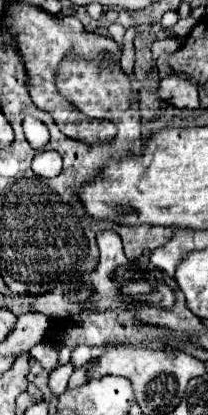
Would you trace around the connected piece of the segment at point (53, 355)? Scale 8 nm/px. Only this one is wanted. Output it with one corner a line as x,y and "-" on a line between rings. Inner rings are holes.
43,342
41,348
35,348
35,360
43,364
45,370
55,370
57,368
57,358
59,358
59,348
51,348
51,344

